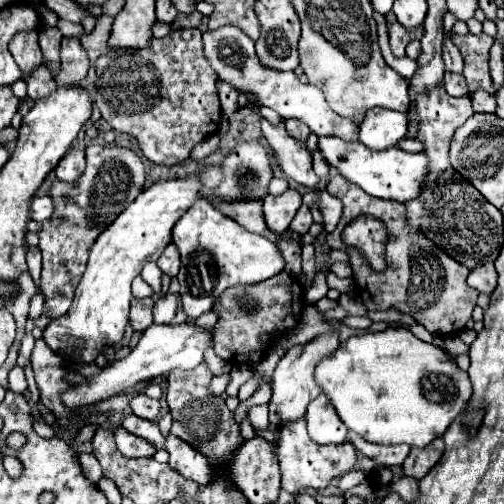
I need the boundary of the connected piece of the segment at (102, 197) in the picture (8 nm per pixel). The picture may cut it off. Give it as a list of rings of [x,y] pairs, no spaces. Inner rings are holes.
[[[86,146],[86,170],[76,184],[54,182],[50,198],[54,200],[54,216],[42,224],[40,250],[42,250],[42,292],[44,292],[44,314],[58,318],[68,312],[74,290],[82,278],[88,250],[98,234],[114,222],[114,218],[126,210],[126,206],[142,192],[146,168],[142,158],[128,148],[118,146]]]

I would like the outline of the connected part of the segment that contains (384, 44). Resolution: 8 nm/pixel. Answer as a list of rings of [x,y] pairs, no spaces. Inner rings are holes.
[[[374,14],[374,16],[376,16],[376,22],[378,22],[378,38],[380,38],[380,50],[382,50],[382,56],[384,56],[386,64],[388,64],[390,68],[394,68],[398,74],[402,74],[404,78],[408,78],[408,80],[410,80],[410,78],[414,76],[416,68],[418,68],[416,60],[410,60],[408,56],[404,56],[404,58],[394,58],[394,56],[392,56],[388,40],[388,28],[386,26],[386,22],[384,22],[384,16],[382,16],[382,14]]]

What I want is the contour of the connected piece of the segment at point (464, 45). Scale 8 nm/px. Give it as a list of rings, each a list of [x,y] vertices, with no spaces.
[[[468,33],[466,35],[453,34],[451,39],[462,52],[462,58],[464,58],[462,76],[466,78],[470,92],[486,90],[488,94],[496,94],[489,68],[490,46],[494,44],[494,38],[488,34]]]

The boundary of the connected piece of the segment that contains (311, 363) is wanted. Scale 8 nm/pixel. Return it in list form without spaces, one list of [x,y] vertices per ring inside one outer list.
[[[338,332],[322,334],[316,340],[312,340],[310,344],[292,346],[282,356],[282,360],[278,362],[278,366],[274,370],[272,400],[268,404],[270,406],[270,424],[272,426],[282,426],[286,422],[294,422],[294,420],[298,420],[298,418],[304,416],[308,402],[314,400],[320,394],[320,388],[314,382],[314,368],[322,360],[322,356],[328,356],[330,352],[334,352],[334,348],[338,348]]]

